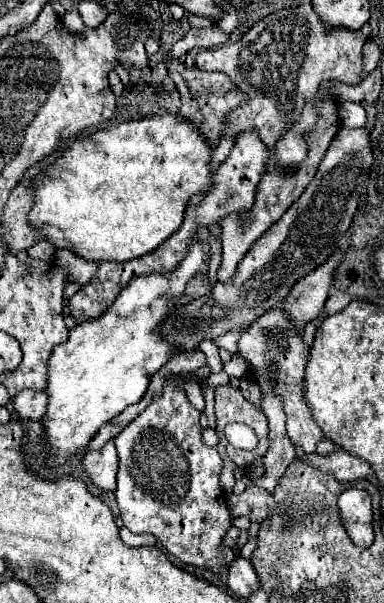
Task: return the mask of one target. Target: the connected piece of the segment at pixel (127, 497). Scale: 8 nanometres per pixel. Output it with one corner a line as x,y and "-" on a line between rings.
178,375
166,377
162,391
152,395
152,403
122,429
114,443
120,459
116,501
124,525
132,533
152,533
170,555
186,565
196,565
200,561
204,569
212,571
228,565
234,559
234,553
230,549
228,557
220,545
226,529
230,527
230,511
226,507
224,489
220,487
222,459
216,447
208,447
202,441
200,411
196,411
190,403
184,391
184,381
178,379

